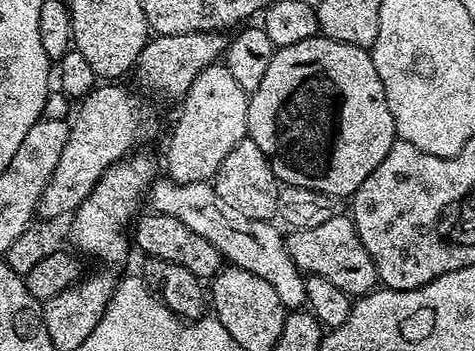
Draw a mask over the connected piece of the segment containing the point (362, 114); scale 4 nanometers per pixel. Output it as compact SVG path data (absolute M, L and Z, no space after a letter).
M322 36L276 49L261 85L249 95L247 132L265 152L280 183L332 194L337 200L354 194L397 140L393 112L389 112L389 100L385 100L385 84L373 68L370 49Z

